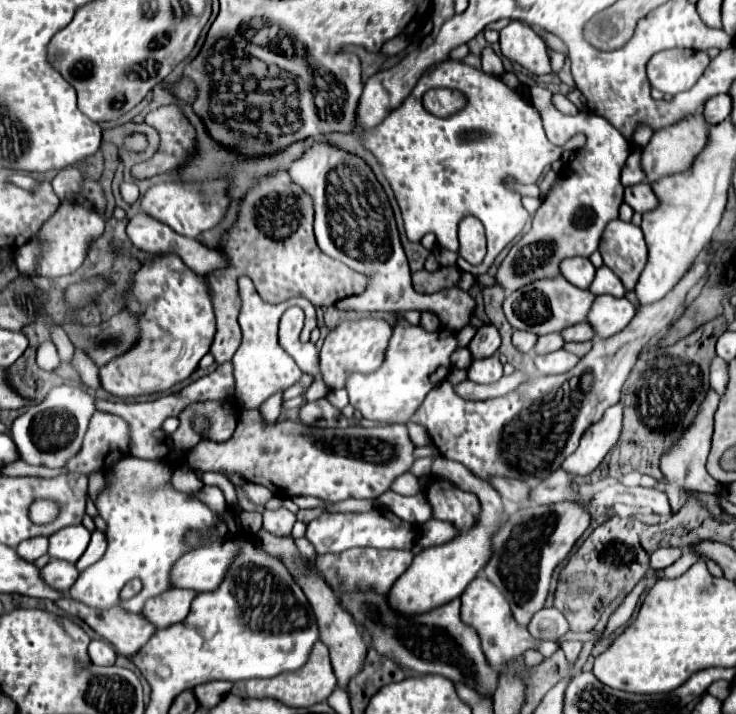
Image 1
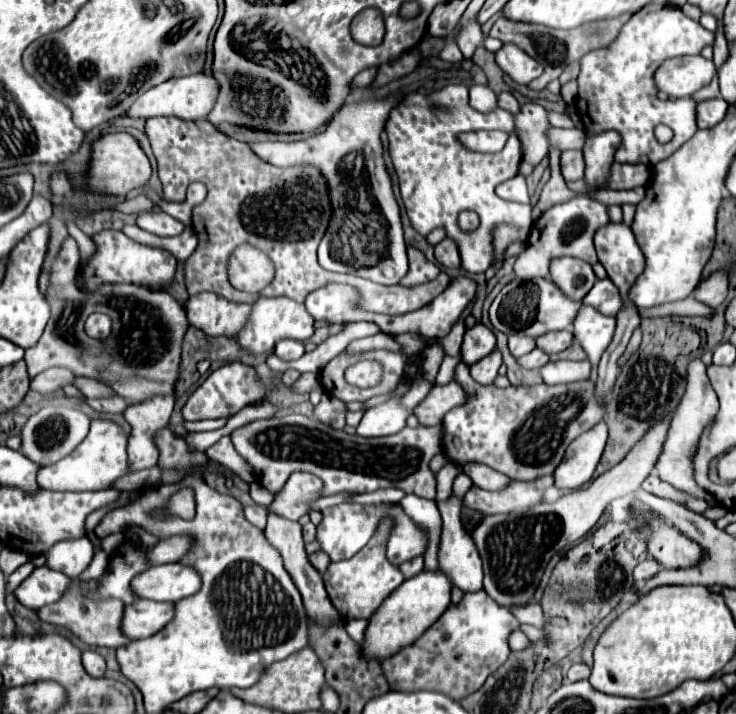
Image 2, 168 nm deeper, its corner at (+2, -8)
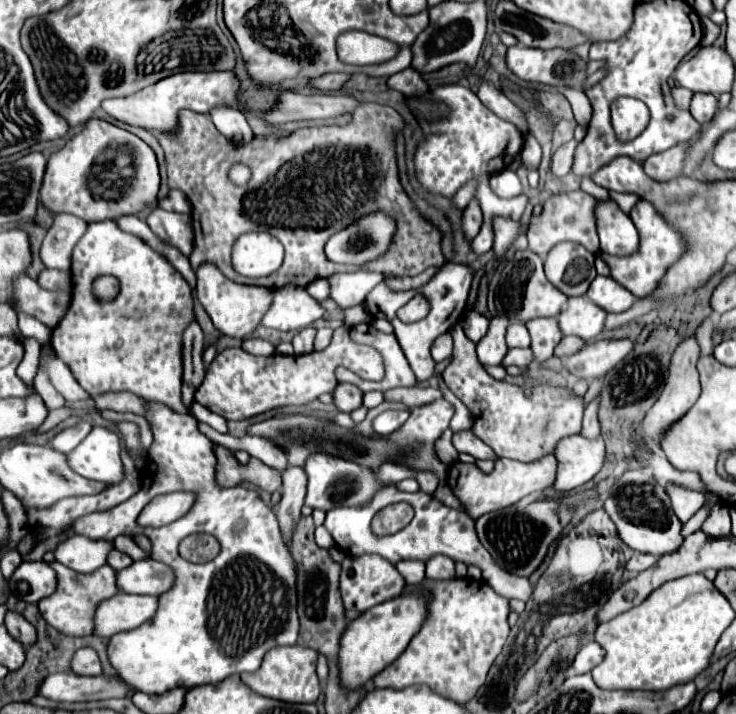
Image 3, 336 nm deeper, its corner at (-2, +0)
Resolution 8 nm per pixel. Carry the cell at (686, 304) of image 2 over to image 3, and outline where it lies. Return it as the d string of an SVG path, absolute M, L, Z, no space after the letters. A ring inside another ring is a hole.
M601 275L593 279L587 297L607 313L627 311L627 307L631 307L635 301L635 295L625 287L621 287L613 277L601 277Z

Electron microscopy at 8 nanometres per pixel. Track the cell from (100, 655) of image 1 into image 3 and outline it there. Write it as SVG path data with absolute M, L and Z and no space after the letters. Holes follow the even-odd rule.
M91 647L79 649L71 659L71 671L79 675L101 675L101 663Z

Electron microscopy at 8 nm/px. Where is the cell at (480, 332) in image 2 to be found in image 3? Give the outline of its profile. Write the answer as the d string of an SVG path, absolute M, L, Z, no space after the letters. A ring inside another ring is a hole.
M465 311L463 317L461 317L461 327L465 329L465 335L473 341L473 343L479 343L485 333L487 333L487 327L489 327L489 319L479 315L477 311Z

